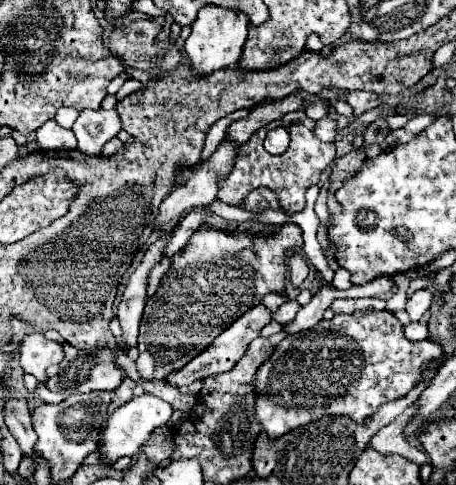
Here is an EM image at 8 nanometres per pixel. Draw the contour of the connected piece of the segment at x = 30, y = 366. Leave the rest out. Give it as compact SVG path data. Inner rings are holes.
M32 332L24 336L20 344L20 366L24 372L34 374L40 384L48 382L46 368L62 362L64 352L58 342L44 338L42 332Z

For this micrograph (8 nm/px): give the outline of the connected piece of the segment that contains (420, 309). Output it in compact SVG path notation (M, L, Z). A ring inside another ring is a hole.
M418 290L408 298L406 312L410 314L410 318L414 322L418 322L420 316L430 308L430 304L432 304L432 292L430 290Z

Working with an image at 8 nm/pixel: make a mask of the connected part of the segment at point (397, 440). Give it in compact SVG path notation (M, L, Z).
M412 406L408 410L404 410L404 414L400 414L392 424L388 424L386 428L382 428L372 440L370 446L380 452L380 454L400 454L410 462L416 462L418 466L426 464L426 454L422 450L418 450L416 446L412 446L408 440L402 440L402 428L406 424L406 418L410 416Z

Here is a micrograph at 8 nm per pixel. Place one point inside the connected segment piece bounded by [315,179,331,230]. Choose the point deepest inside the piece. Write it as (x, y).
(321, 211)

